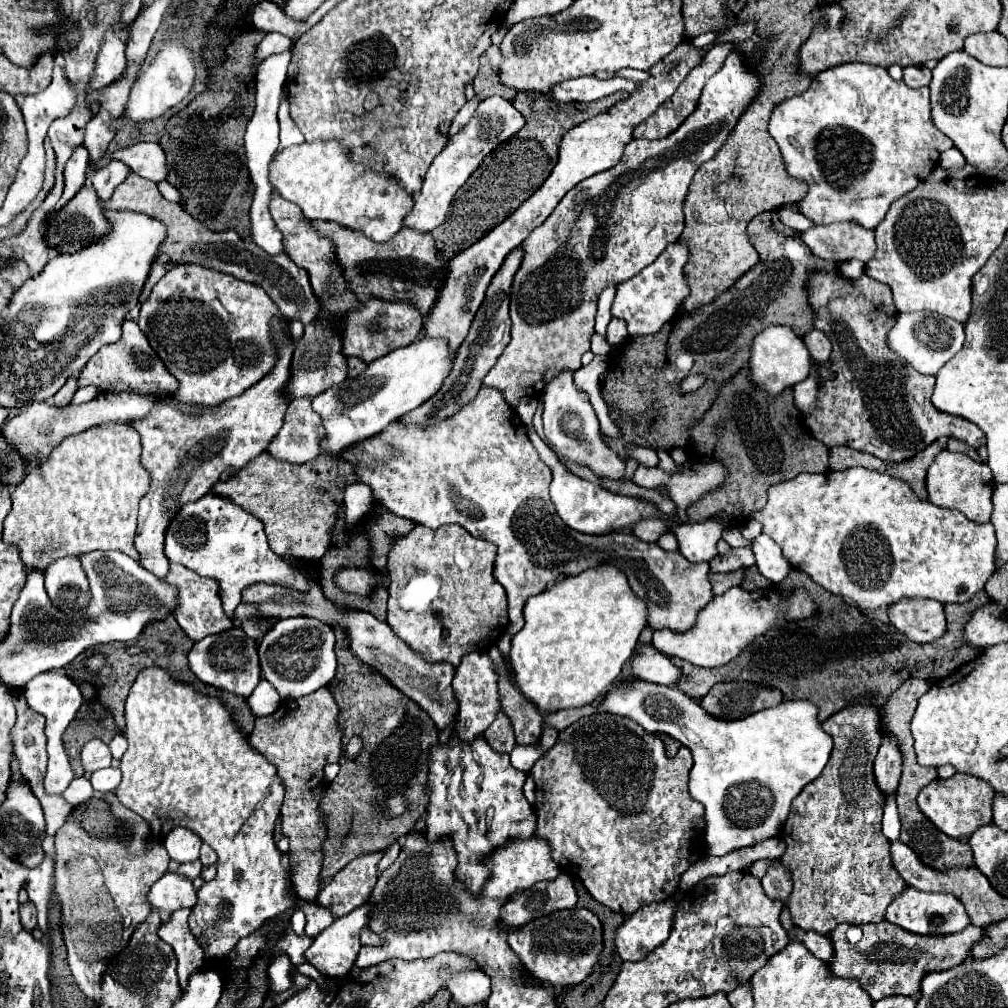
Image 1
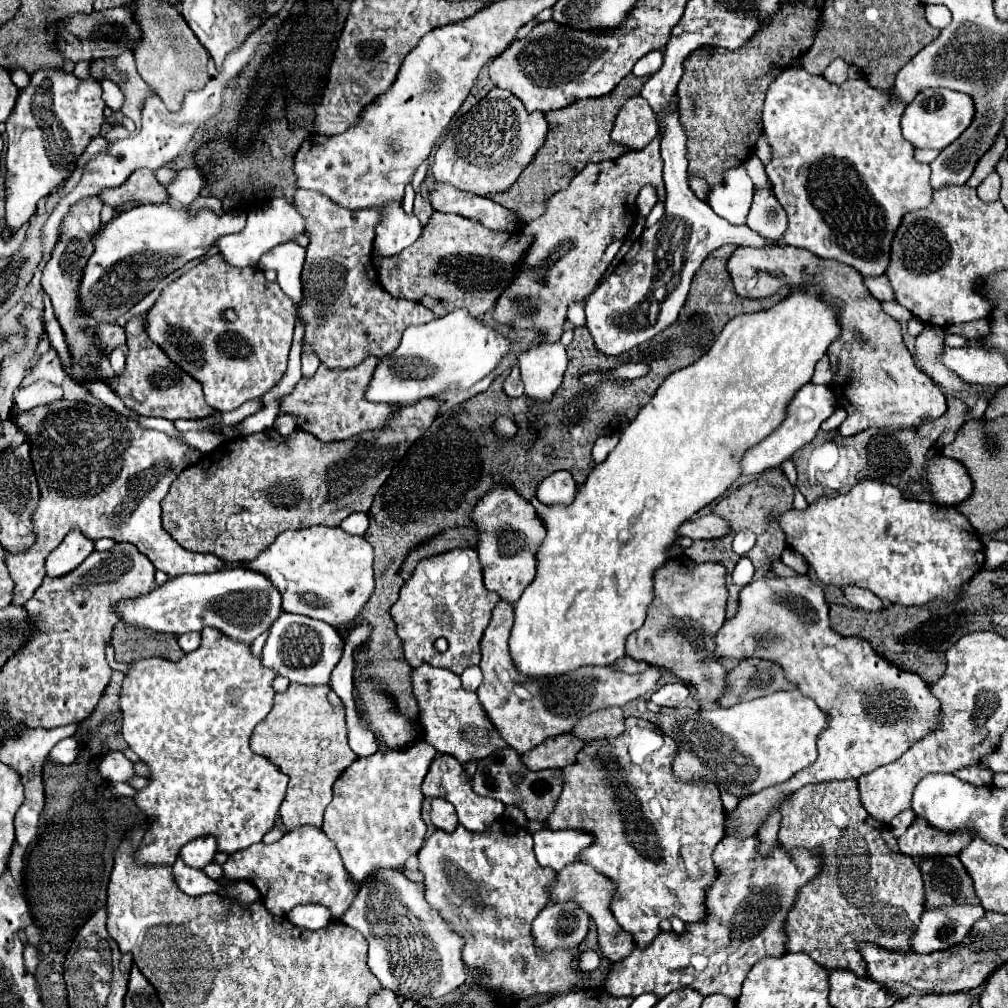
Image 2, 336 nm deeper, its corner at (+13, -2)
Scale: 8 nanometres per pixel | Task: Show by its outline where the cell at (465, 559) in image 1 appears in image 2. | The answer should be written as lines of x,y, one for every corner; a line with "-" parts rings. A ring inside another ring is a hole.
454,548
454,550
420,560
418,566
414,568
412,576
400,588
400,596
390,610
398,636
404,642
404,656
406,656
408,664
412,668
416,668
416,666
428,662
432,666
452,670
454,674
462,674
464,668
476,666
480,662
480,638
482,638
482,634
490,622
490,614
498,602
500,602
500,596
492,594
484,588
482,566
478,562
478,552
474,548
-
436,638
448,640
446,652
438,652
434,648

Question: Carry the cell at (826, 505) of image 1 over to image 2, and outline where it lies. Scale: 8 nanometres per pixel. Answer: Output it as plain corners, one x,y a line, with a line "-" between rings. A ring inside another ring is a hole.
860,480
852,490
838,494
838,496
820,496
816,502
808,504
806,510
788,510
784,514
778,516
778,526
782,528
782,532
786,534
786,544
794,550
800,552
804,556
804,560
808,562
808,566
814,570
814,574
818,576
818,580
826,586
836,586
836,588
846,588
846,586
858,586
864,590
874,592
882,602
888,604
902,604
902,606
924,606
932,600
940,600
940,602
956,602
956,598
960,600
960,592
964,590
964,586
972,580
972,576
976,572
980,572
984,568
984,542
980,540
978,532
972,528
972,524
968,522
968,518
958,512
952,506
938,506
932,502
918,502
918,500
910,500
904,498
904,494
892,486
892,484
884,484
880,480

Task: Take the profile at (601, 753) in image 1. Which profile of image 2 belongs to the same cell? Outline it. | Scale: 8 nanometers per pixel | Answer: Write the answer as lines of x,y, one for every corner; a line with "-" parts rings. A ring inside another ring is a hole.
626,718
626,730
616,738
598,738
584,744
584,740
578,740
572,734
562,734
544,740
528,750
528,754
522,754
522,764
528,770
562,768
564,788
554,810
548,814
546,824
552,830
584,830
594,838
594,844
578,854
578,860
594,866
606,878
612,878
616,890
610,910
618,924
634,936
634,942
640,948
656,938
656,932
660,932
658,924
664,918
678,916
684,922
698,922
704,918
704,890
712,884
712,878
716,878
712,852
724,838
724,806
718,788
704,782
698,782
696,786
676,782
670,772
674,752
674,740
660,734
652,722

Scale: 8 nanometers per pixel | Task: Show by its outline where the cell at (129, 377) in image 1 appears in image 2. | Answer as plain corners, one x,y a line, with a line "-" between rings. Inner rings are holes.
144,314
132,318
126,324
126,366
122,374
104,378
104,382
116,392
116,396
124,402
126,408
142,414
142,416
160,416
168,420
188,418
200,420
210,416
214,410
204,400
202,386
190,376
184,374
146,334
144,334

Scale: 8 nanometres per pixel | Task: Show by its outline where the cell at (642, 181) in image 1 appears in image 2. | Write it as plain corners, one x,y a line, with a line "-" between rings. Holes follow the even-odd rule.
656,134
644,150
632,150
616,160
598,162
598,178
594,184
590,164
566,190
546,198
544,214
522,228
522,234
530,236
532,244
524,252
514,280
496,300
492,312
496,324
506,324
516,330
538,330
540,340
546,344
560,342
568,306
582,302
596,288
596,282
620,250
622,240
632,232
638,216
636,196
642,186
654,186
658,202
666,200
660,142
662,136

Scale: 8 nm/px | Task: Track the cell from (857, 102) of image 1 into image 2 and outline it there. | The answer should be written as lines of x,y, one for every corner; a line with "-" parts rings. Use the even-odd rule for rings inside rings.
788,68
776,78
776,82
772,82
772,86
768,88
768,94
766,94
764,118
762,118
764,120
764,134
768,138
768,144
772,146
772,160
766,166
766,174
772,182
772,188
774,188
778,202
782,204
782,208
788,214
788,228
782,236
782,240
788,246
804,248
804,250
810,250
812,254
816,254
820,258
832,258
832,260
838,260
842,264
848,264
848,266
856,268
862,276
876,276
888,268
888,250
890,250
892,234
896,232
896,228
900,224
900,218
904,216
904,212
928,206
928,202
932,200
930,166
924,162
918,162
914,158
916,148
908,140
904,140
902,130
900,130
900,116
902,116
904,108
906,108
906,104
900,102
900,98
896,98
896,94
892,90
872,88
864,78
846,80
844,84
830,84
822,76
814,76
802,68

